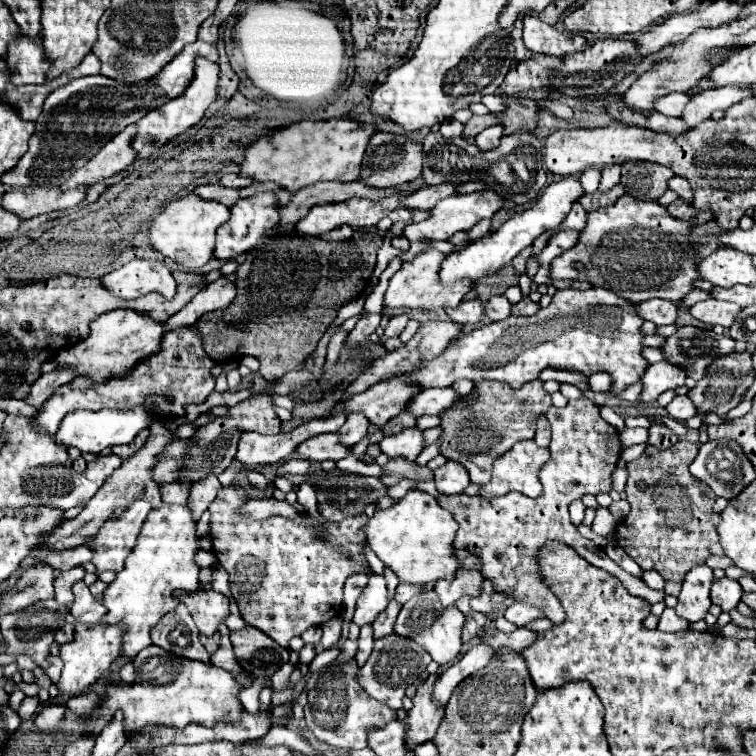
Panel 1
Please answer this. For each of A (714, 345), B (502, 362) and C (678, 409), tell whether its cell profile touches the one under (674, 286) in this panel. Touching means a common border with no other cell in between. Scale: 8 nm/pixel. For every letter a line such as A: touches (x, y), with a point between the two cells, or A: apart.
A: apart
B: touches (615, 293)
C: apart

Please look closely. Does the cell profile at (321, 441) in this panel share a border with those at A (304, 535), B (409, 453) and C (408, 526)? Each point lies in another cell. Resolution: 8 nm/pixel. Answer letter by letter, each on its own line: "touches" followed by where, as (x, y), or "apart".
A: apart
B: apart
C: apart

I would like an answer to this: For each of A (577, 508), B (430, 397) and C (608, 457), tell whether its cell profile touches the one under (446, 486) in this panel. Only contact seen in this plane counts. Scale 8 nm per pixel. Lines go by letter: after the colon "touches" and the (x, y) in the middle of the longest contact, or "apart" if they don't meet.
A: apart
B: apart
C: touches (451, 494)

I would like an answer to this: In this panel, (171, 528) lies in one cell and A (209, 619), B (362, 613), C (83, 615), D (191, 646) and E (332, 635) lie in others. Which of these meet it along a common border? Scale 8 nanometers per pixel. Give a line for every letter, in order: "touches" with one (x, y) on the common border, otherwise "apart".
A: touches (183, 590)
B: apart
C: touches (106, 611)
D: touches (159, 621)
E: apart

